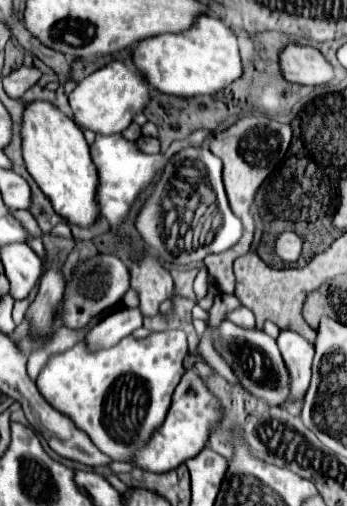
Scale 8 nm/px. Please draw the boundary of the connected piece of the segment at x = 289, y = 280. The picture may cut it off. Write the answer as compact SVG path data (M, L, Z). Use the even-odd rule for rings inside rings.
M249 252L235 260L235 296L241 300L243 306L251 308L257 318L257 328L263 328L265 320L275 322L283 330L293 330L301 334L307 342L315 342L317 332L307 326L307 322L301 316L301 306L305 302L305 296L313 292L317 286L321 286L331 276L313 276L313 260L305 268L289 268L289 270L275 270L265 266L265 262L255 254Z

